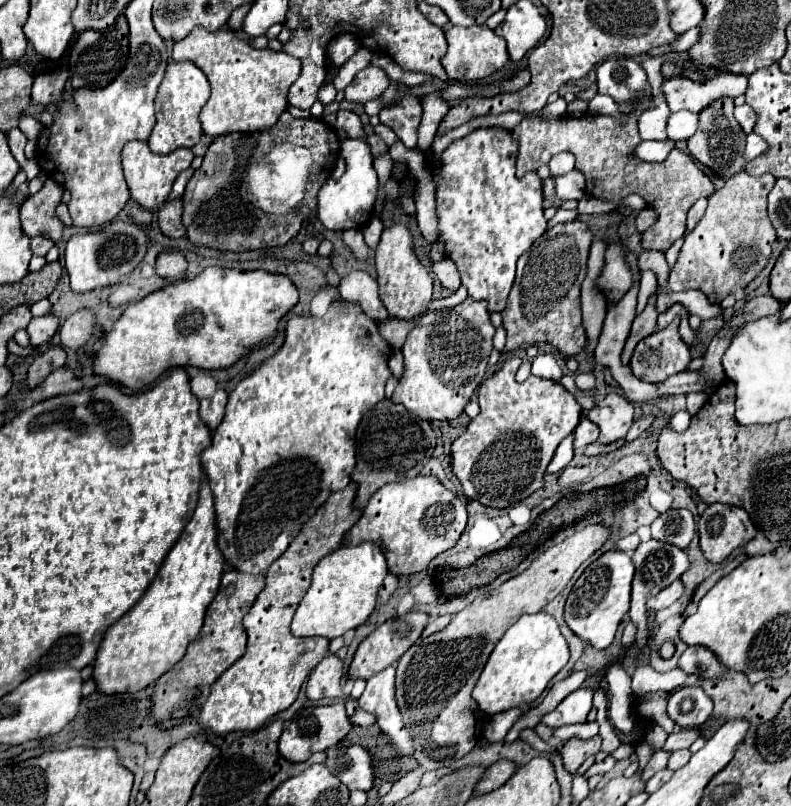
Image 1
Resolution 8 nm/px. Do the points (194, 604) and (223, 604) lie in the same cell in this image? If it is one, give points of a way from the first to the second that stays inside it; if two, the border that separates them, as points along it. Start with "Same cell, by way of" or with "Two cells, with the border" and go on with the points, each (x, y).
Two cells, with the border (161, 677), (185, 656), (188, 645), (199, 636), (204, 624), (207, 608), (215, 599), (221, 585), (221, 578), (228, 567)

